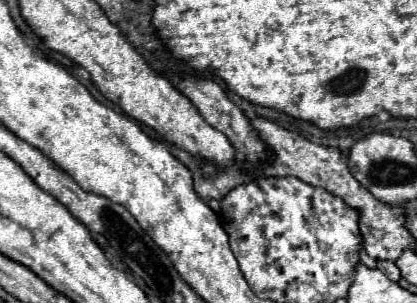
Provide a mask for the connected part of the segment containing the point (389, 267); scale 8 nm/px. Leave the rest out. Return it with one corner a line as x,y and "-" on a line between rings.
379,260
377,262
377,268
389,278
389,280
393,280
393,282
397,282
399,278
401,278
401,274
399,274
399,268
391,262
391,260

